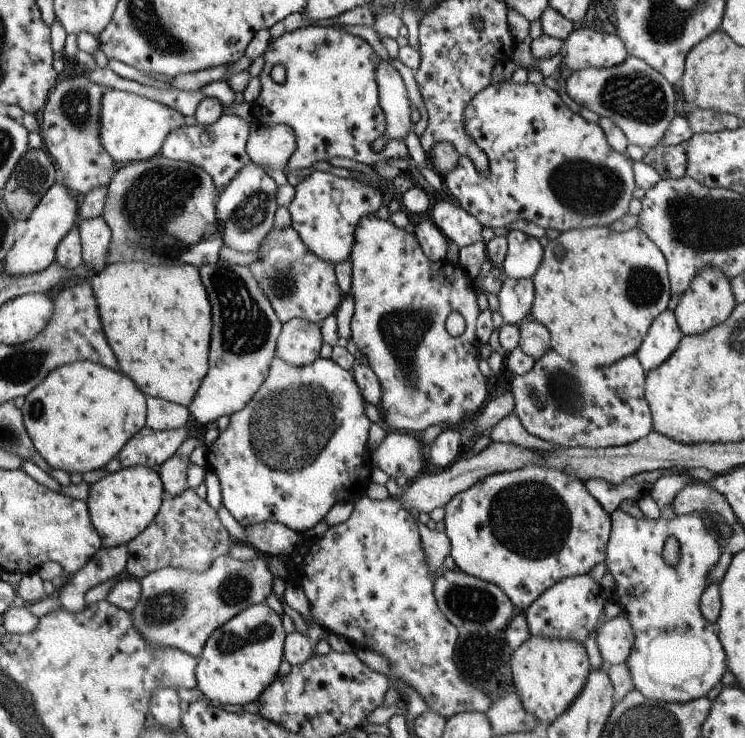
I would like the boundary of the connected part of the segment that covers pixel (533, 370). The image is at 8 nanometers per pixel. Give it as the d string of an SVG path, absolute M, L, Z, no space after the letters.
M549 348L525 374L512 378L513 412L527 433L559 447L602 449L626 445L652 431L644 399L644 373L635 354L609 366L578 368Z

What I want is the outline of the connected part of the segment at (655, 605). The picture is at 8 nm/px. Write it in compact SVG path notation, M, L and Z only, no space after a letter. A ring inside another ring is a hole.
M617 508L610 514L610 533L605 549L605 566L613 577L615 594L611 600L623 613L633 631L632 649L627 655L627 665L634 688L645 698L666 703L684 703L696 698L712 695L727 672L726 656L715 633L714 625L707 622L700 613L699 602L707 586L706 574L717 558L719 546L715 537L708 534L708 526L702 515L677 514L673 519L636 519L626 511ZM667 538L675 538L679 548L676 566L668 566L661 559L661 549Z

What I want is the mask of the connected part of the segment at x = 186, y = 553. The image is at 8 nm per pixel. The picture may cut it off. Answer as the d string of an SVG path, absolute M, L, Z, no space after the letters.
M186 488L182 493L170 496L169 493L163 493L161 504L157 514L135 538L127 542L127 560L126 571L139 580L146 574L149 574L161 566L171 565L179 569L190 570L193 572L201 572L205 570L215 558L225 555L229 550L229 535L224 526L219 522L216 510L213 510L206 499L199 498L194 489Z

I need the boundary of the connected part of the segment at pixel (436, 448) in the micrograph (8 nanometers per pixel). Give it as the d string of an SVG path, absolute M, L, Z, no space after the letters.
M450 426L443 429L429 445L427 461L444 469L462 454L460 433Z

